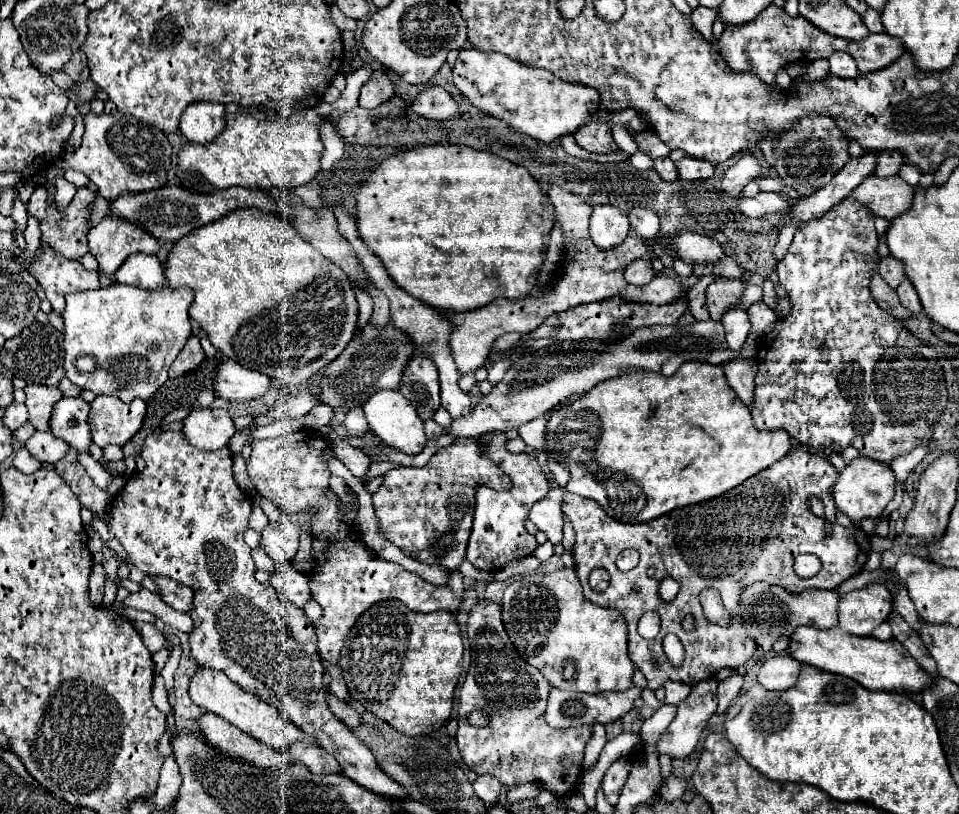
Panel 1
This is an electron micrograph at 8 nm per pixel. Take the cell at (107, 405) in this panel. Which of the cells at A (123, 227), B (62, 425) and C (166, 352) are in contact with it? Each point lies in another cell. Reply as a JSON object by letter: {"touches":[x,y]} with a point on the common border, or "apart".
{"A":"apart","B":{"touches":[88,423]},"C":{"touches":[121,399]}}

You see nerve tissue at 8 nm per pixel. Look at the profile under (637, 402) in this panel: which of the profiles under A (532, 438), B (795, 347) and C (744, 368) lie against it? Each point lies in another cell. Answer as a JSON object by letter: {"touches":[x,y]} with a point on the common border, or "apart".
{"A":{"touches":[544,430]},"B":{"touches":[766,429]},"C":{"touches":[732,388]}}

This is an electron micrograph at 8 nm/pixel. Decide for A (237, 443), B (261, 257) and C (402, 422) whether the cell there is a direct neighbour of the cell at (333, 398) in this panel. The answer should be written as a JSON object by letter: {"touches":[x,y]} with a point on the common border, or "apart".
{"A":"apart","B":{"touches":[340,354]},"C":{"touches":[374,393]}}

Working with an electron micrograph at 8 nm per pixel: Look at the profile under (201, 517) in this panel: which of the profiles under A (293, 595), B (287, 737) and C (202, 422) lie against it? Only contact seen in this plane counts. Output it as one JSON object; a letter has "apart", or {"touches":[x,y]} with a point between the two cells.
{"A":{"touches":[283,599]},"B":{"touches":[260,699]},"C":{"touches":[198,448]}}

